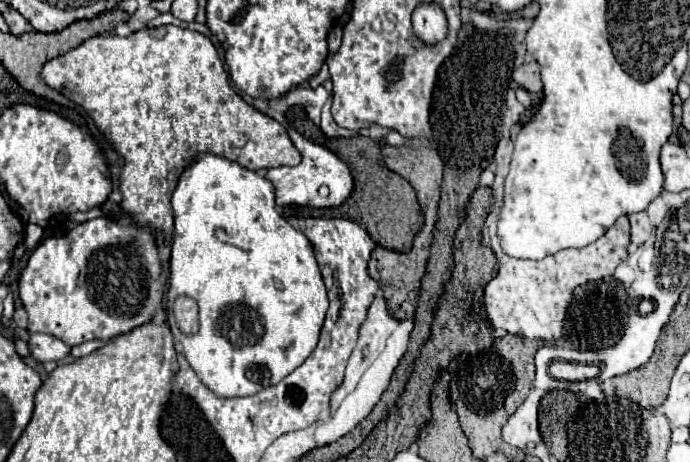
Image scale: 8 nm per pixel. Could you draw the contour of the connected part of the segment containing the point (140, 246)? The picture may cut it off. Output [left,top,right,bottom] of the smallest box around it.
[18,218,162,346]

